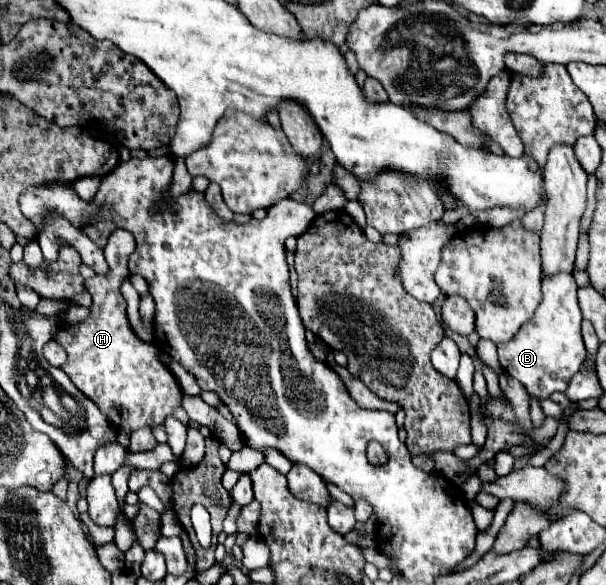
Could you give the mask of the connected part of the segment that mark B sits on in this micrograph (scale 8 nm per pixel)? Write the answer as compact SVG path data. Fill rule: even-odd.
M570 272L544 276L542 292L544 300L538 306L538 312L510 342L498 344L500 366L524 384L530 396L548 398L552 392L566 392L570 378L580 370L582 360L586 360L586 348L580 336L582 312L576 300L576 282Z

